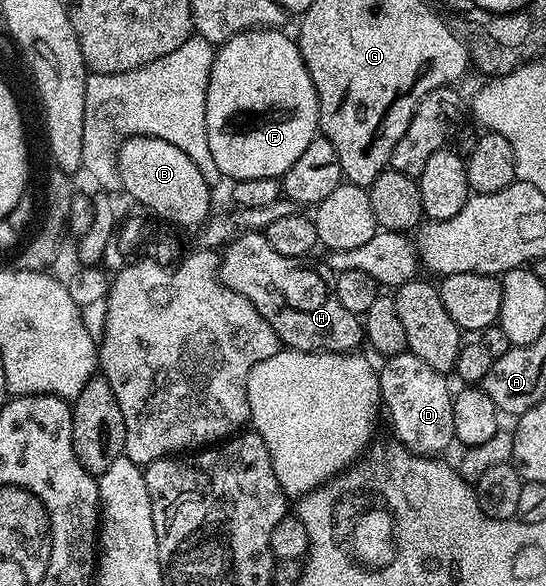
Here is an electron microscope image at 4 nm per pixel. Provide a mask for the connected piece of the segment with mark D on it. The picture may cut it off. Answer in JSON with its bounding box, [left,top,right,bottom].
[379,350,455,457]

